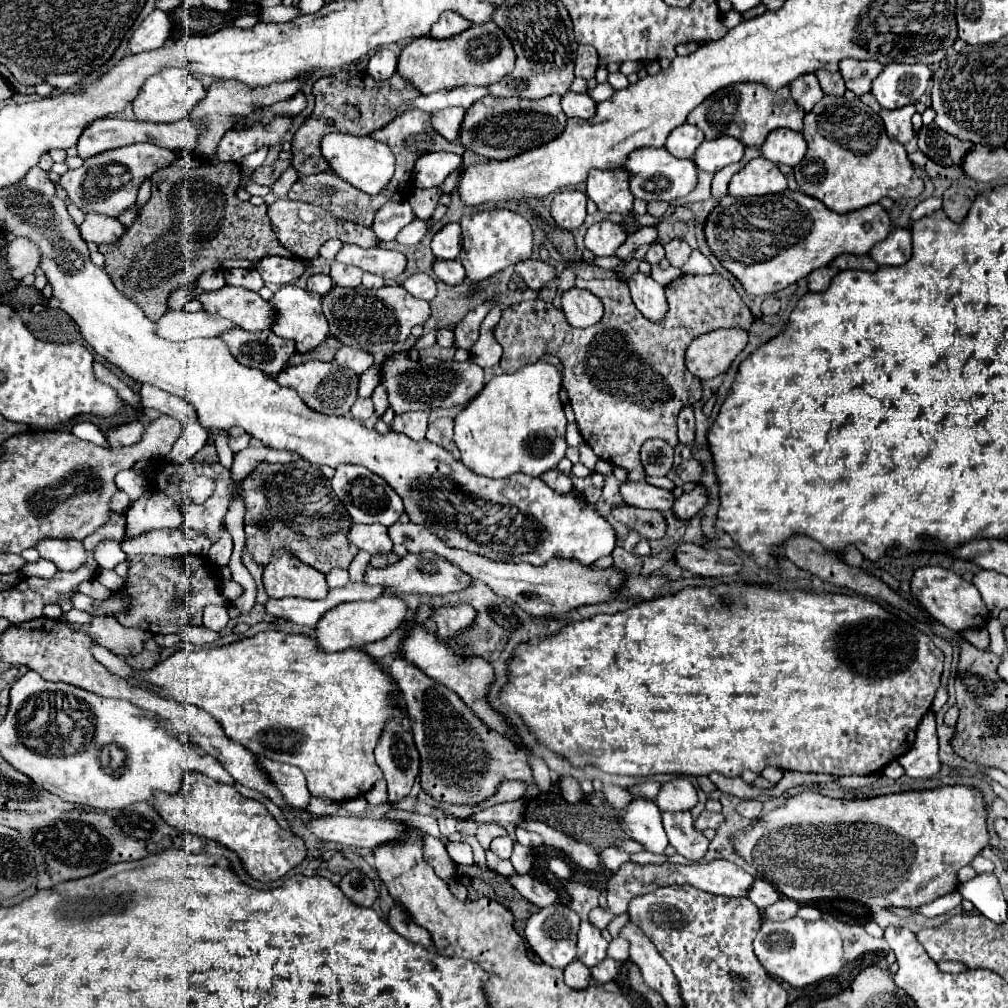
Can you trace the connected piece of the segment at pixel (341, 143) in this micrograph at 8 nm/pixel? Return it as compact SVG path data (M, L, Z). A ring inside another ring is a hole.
M331 133L323 139L321 143L323 157L329 161L331 169L347 183L353 187L365 191L365 193L379 193L393 177L395 173L395 157L393 151L371 139L371 137L353 137L353 135L343 135L343 133Z

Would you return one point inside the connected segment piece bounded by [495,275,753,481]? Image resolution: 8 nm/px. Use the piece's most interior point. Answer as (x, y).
(627, 380)

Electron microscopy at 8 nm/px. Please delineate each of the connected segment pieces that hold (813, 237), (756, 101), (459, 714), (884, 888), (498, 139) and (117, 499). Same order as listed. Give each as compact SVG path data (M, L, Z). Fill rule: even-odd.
M787 189L783 193L763 195L763 197L745 197L745 199L741 197L737 199L729 195L723 197L707 219L705 237L707 237L707 245L723 263L723 267L729 269L743 283L749 295L771 295L775 291L789 287L799 279L805 279L811 271L819 267L827 267L835 257L843 253L867 255L871 247L881 243L891 233L891 229L893 229L891 217L879 203L841 215L827 209L823 203L819 203L817 199L801 191Z
M733 83L727 85L713 95L709 95L699 107L695 107L689 115L689 123L699 127L707 139L715 139L721 135L731 135L743 141L747 147L761 147L767 133L773 129L803 129L805 111L791 97L791 89L785 85L783 89L771 91L763 83Z
M403 655L393 657L389 671L399 683L405 707L413 721L413 737L421 755L421 785L425 793L439 801L475 805L497 793L503 781L523 779L529 783L527 797L539 795L525 753L509 739L483 725L459 695L427 677Z
M945 785L871 799L831 799L803 791L789 797L783 807L765 813L749 831L737 833L735 849L781 895L799 903L829 897L859 901L867 907L917 909L953 893L959 887L957 871L989 845L987 809L983 793L969 785Z
M485 95L471 109L467 109L459 141L467 149L485 155L489 159L511 159L557 139L563 133L565 125L567 125L567 115L561 109L559 95L543 97L539 101L527 101L515 97L501 99Z
M119 491L115 497L113 497L113 511L115 513L121 513L121 515L125 515L127 511L129 511L129 507L131 507L131 499L129 499L129 495L127 493L123 493L123 491Z

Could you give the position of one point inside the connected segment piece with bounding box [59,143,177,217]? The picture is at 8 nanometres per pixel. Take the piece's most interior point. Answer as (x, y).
(108, 183)

